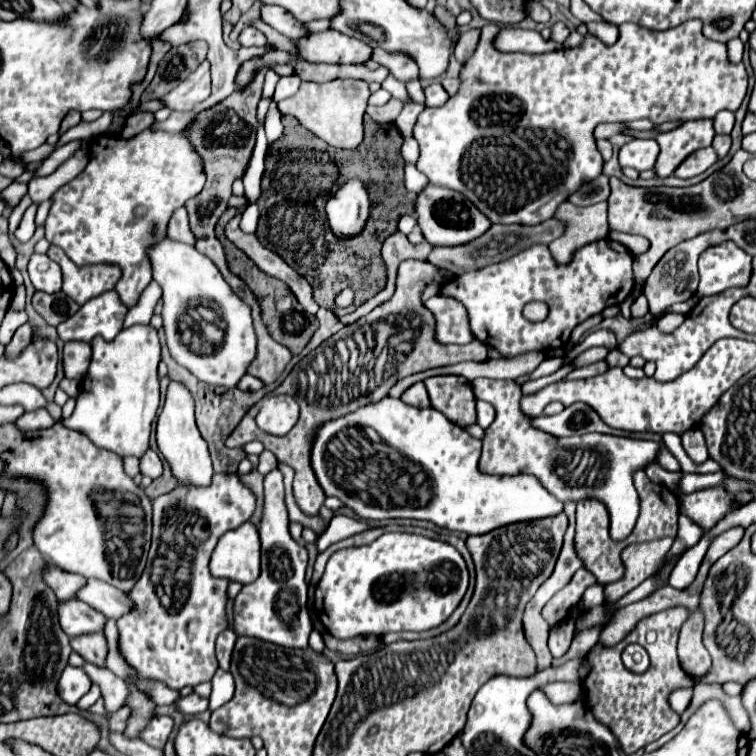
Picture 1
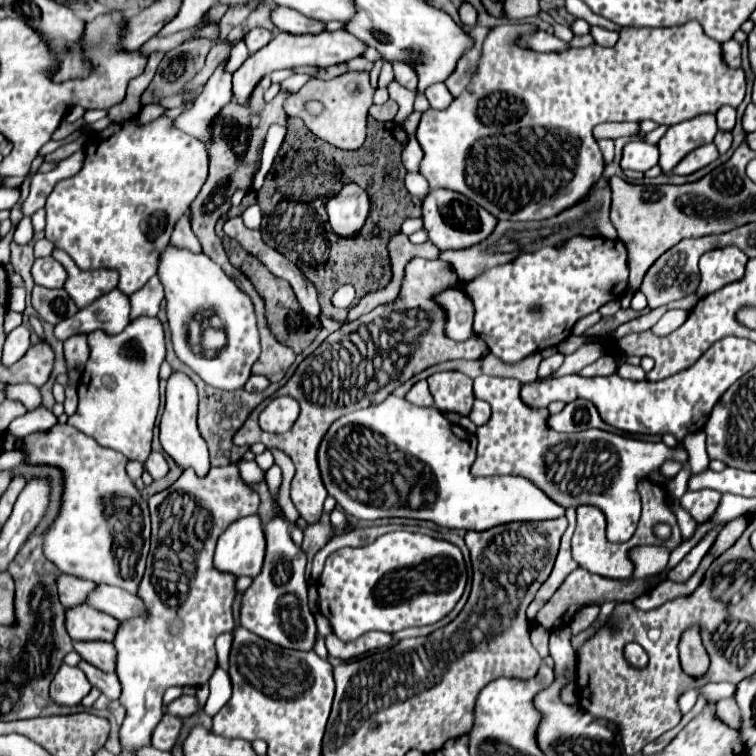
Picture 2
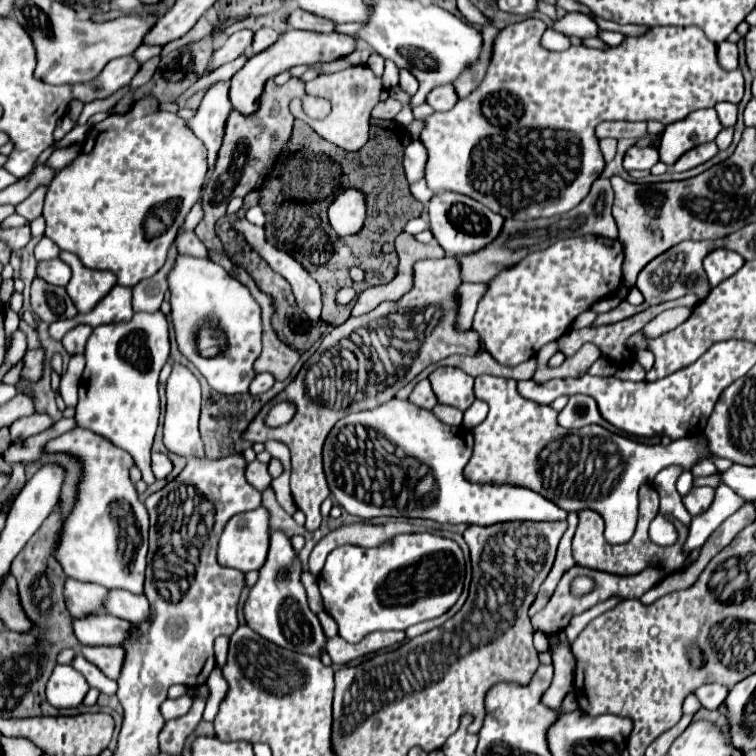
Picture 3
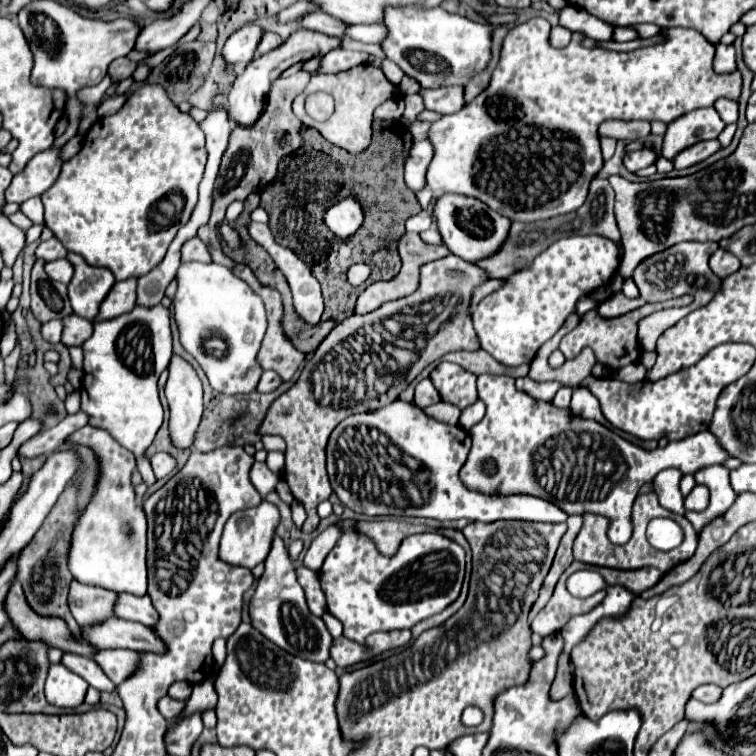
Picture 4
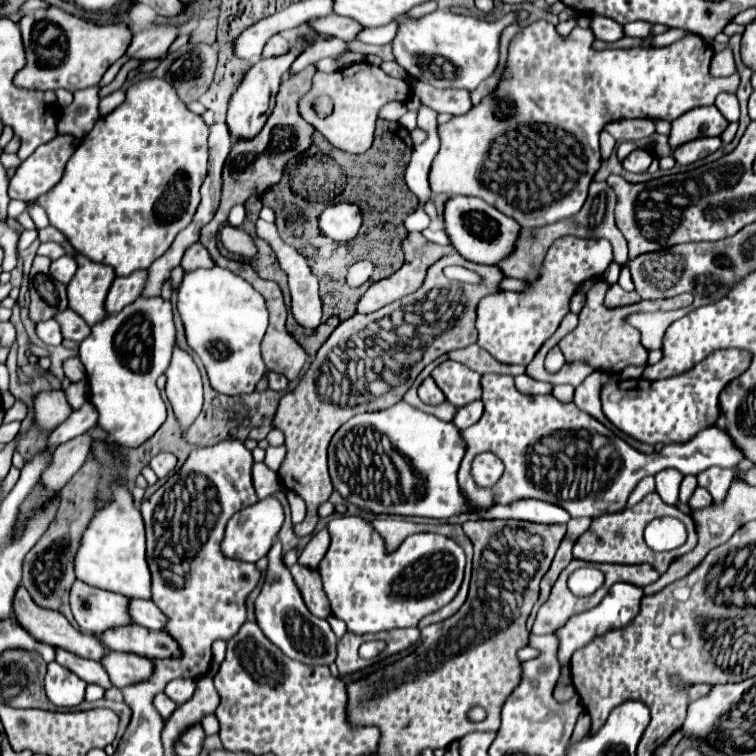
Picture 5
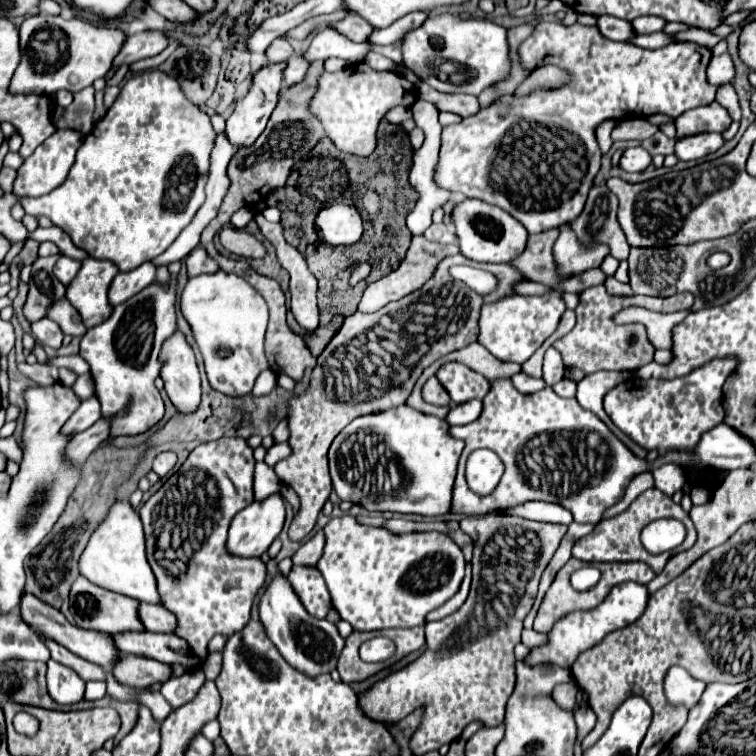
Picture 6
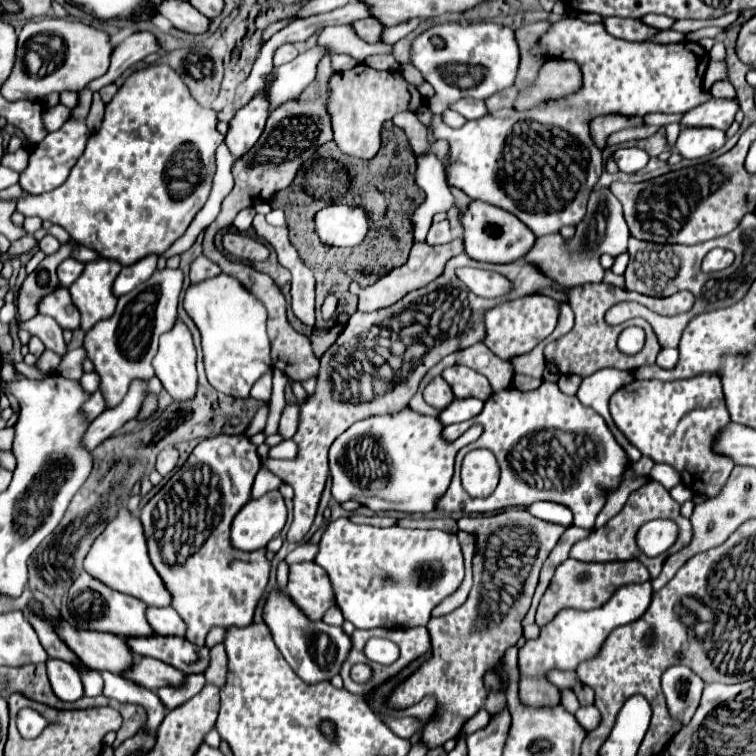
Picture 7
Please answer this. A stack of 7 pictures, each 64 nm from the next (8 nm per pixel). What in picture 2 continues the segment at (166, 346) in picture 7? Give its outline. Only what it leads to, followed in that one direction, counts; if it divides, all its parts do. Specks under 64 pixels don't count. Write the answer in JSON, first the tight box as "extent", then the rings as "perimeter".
{"extent":[160,372,210,476],"perimeter":[[[172,372],[172,376],[168,378],[168,386],[166,386],[166,406],[160,418],[160,444],[164,452],[176,460],[176,464],[180,464],[182,468],[194,468],[198,476],[204,476],[210,468],[210,462],[208,462],[206,442],[200,436],[198,426],[196,426],[196,418],[198,418],[196,384],[184,372]]]}

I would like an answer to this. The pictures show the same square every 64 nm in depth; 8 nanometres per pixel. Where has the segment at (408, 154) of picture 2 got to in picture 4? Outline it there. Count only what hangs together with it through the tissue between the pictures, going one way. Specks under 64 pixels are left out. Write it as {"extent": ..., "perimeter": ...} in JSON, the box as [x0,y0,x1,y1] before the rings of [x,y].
{"extent":[406,140,434,192],"perimeter":[[[424,140],[424,142],[416,142],[410,150],[410,156],[406,160],[406,186],[412,190],[412,192],[418,192],[422,188],[426,188],[426,170],[428,170],[428,164],[434,156],[434,148],[432,148],[432,142],[430,140]]]}

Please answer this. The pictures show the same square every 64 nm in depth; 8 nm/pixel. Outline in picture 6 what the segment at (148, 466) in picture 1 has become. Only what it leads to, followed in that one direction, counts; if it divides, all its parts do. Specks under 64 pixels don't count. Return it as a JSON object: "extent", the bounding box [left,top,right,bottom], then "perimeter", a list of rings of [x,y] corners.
{"extent":[152,452,176,476],"perimeter":[[[160,452],[156,458],[154,458],[154,466],[152,470],[158,474],[158,476],[166,476],[176,464],[176,454],[174,452]]]}

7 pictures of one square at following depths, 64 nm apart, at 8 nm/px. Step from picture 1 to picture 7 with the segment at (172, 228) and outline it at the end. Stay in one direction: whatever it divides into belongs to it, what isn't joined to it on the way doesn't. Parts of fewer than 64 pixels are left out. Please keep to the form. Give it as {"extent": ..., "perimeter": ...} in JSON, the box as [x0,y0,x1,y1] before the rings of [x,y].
{"extent":[190,256,220,284],"perimeter":[[[198,256],[190,266],[192,284],[200,284],[200,280],[208,280],[212,276],[220,276],[220,268],[206,256]]]}

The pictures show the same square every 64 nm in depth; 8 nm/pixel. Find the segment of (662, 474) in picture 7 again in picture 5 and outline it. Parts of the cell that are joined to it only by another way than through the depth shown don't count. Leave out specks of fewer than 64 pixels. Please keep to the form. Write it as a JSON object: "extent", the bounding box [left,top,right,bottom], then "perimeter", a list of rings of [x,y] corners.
{"extent":[656,468,684,504],"perimeter":[[[672,468],[660,470],[656,474],[656,492],[660,494],[660,498],[666,504],[676,504],[678,502],[678,490],[680,490],[680,482],[682,482],[684,474]]]}

